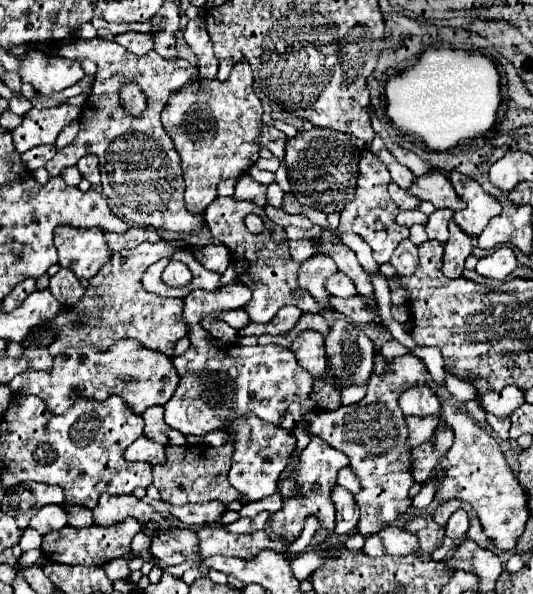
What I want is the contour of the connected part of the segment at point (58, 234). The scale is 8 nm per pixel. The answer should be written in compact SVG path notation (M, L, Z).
M59 226L55 230L55 248L59 252L59 266L71 268L77 278L93 278L97 270L111 258L111 250L103 238L103 230L81 230L73 226Z

